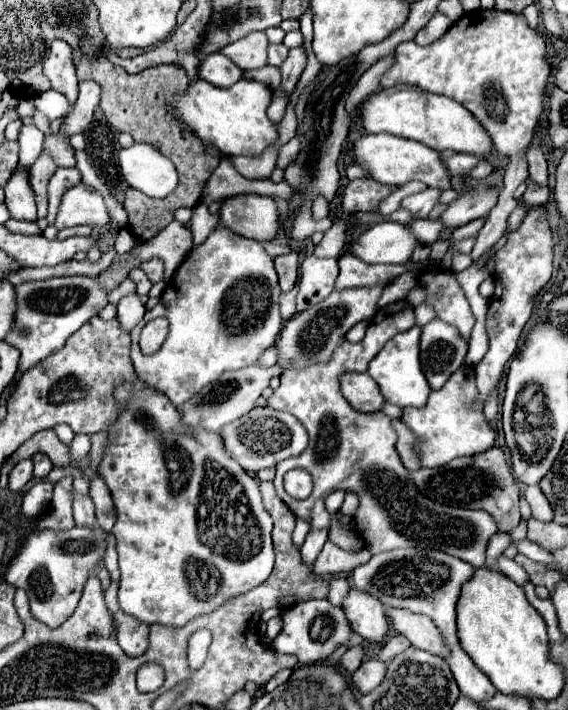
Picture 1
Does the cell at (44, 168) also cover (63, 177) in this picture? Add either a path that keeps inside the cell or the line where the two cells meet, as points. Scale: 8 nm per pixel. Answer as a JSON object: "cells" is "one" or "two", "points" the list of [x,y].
{"cells":"two","points":[[46,218],[48,207],[47,187],[50,178],[52,178],[54,172],[59,167]]}

